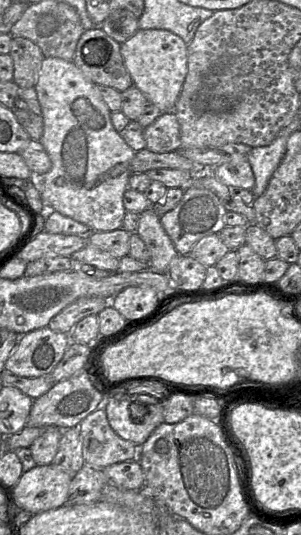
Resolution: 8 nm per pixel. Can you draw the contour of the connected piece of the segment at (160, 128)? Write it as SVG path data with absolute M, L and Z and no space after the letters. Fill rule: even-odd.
M173 111L163 112L151 125L144 128L146 149L155 153L168 153L181 148L178 119Z

